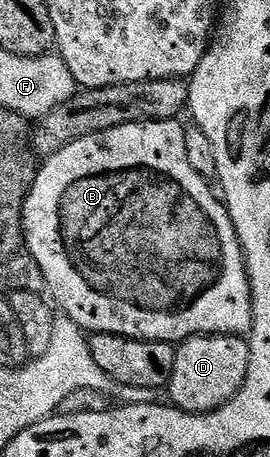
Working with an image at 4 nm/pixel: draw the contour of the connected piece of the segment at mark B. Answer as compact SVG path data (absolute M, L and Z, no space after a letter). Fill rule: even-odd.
M176 119L134 121L131 125L119 125L101 133L86 135L62 147L62 151L39 166L36 182L32 184L32 192L24 204L24 241L42 271L47 292L52 292L51 300L64 308L61 309L63 316L89 334L112 333L115 337L131 337L133 341L183 343L189 337L202 337L210 333L248 335L252 332L252 283L244 262L244 248L240 246L227 204L217 194L217 198L212 194L203 175L191 165L188 137L180 123Z

